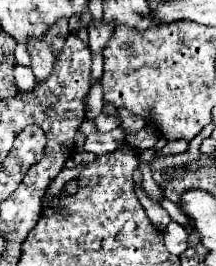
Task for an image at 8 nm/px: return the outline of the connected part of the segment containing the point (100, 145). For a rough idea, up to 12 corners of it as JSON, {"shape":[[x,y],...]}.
{"shape":[[93,132],[85,138],[85,152],[107,154],[125,144],[125,132]]}

